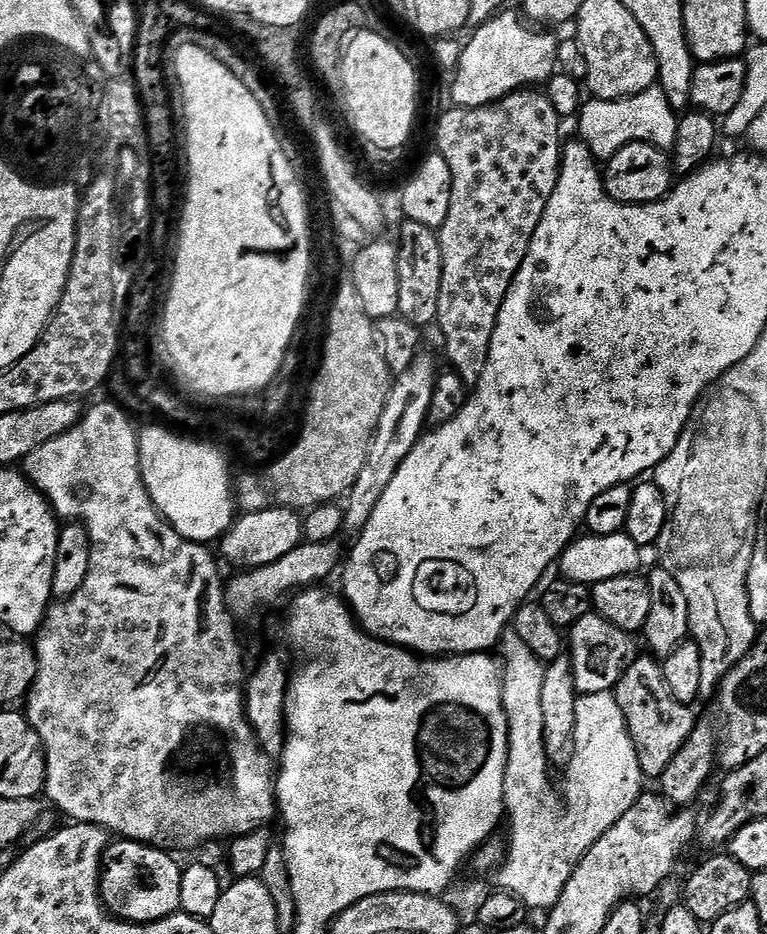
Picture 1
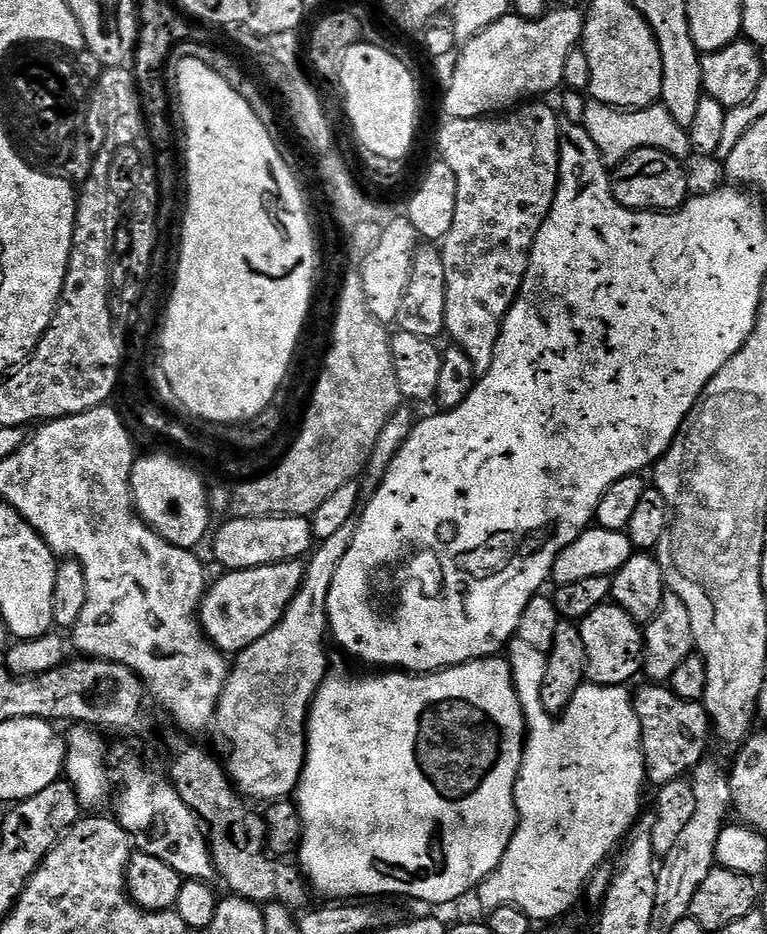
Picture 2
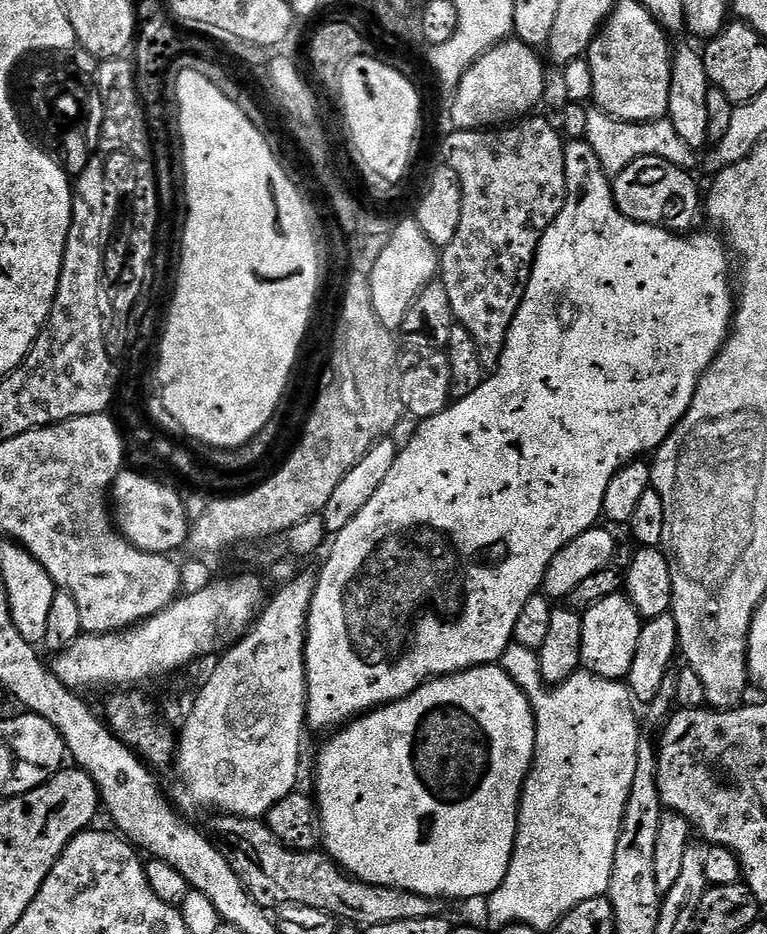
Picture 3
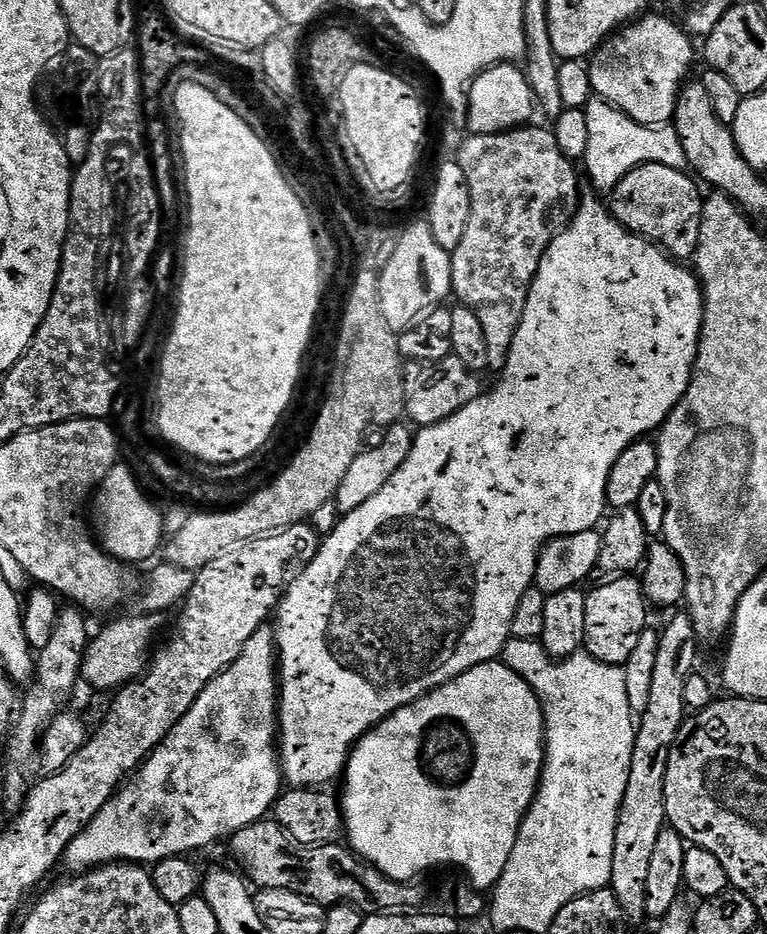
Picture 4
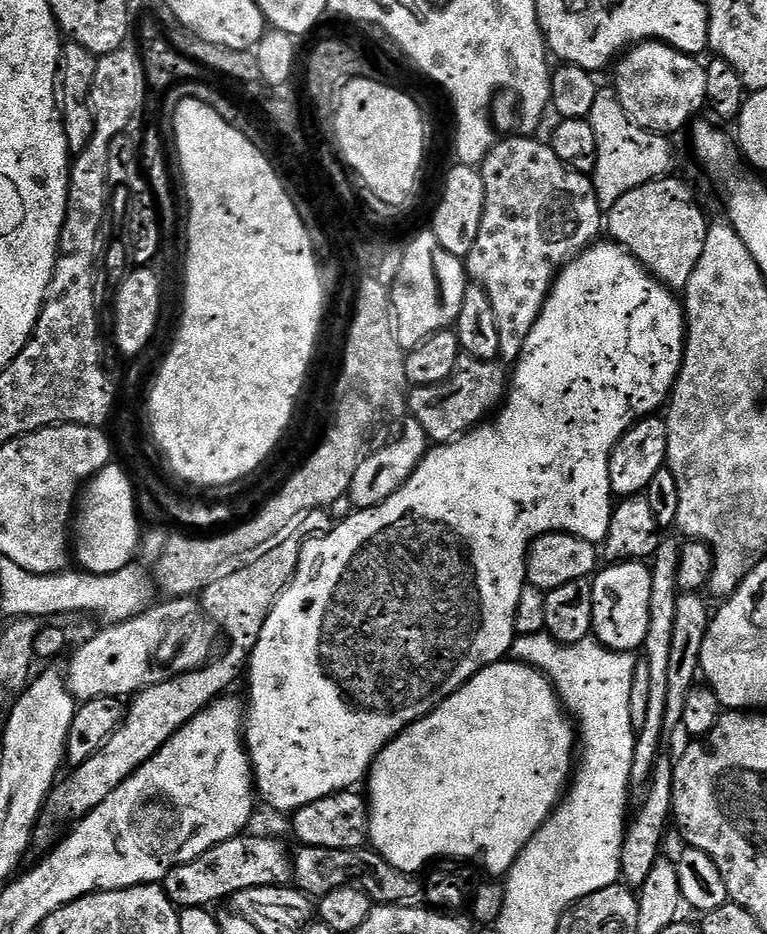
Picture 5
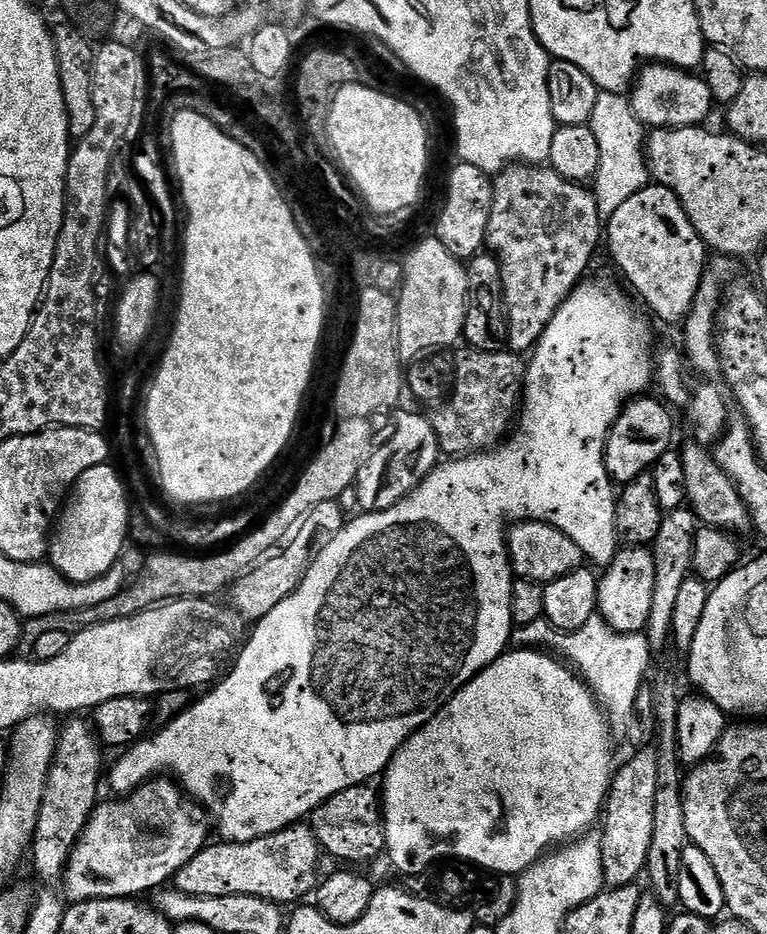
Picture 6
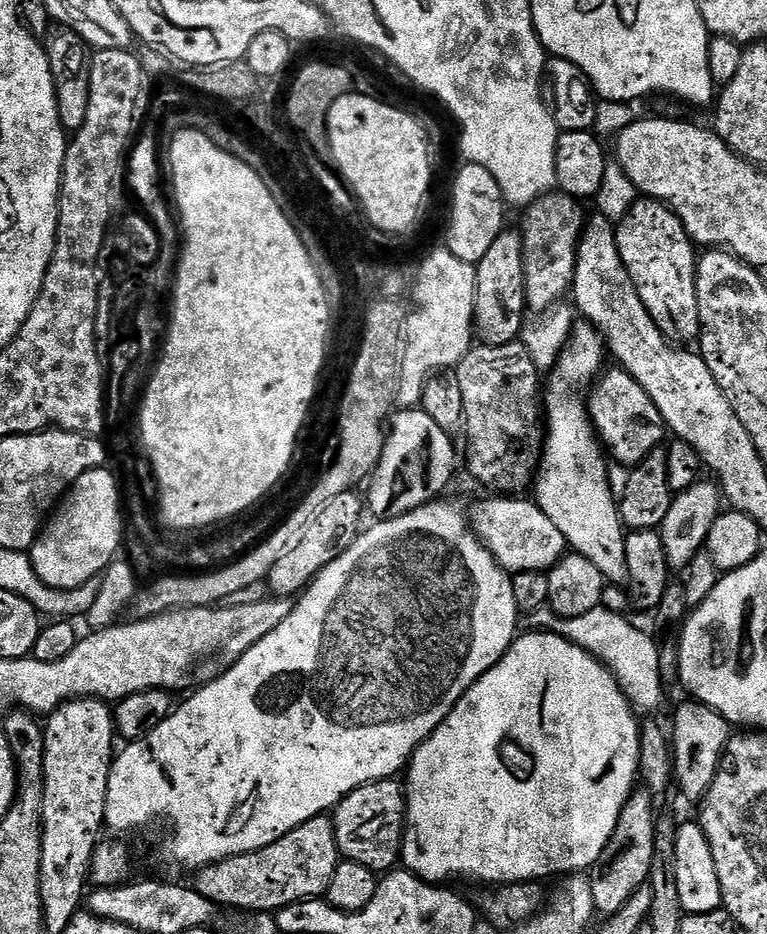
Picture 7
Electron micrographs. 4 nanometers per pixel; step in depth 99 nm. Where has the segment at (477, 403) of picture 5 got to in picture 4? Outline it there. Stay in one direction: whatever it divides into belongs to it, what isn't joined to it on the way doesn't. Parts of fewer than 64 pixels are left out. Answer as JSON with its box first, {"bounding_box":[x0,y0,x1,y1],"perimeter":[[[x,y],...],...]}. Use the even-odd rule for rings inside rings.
{"bounding_box":[404,355,482,426],"perimeter":[[[454,355],[441,360],[420,362],[409,367],[404,377],[404,410],[407,419],[413,425],[427,426],[458,414],[458,410],[462,410],[462,406],[466,406],[480,397],[482,391],[480,379],[481,377],[477,373],[471,372]]]}

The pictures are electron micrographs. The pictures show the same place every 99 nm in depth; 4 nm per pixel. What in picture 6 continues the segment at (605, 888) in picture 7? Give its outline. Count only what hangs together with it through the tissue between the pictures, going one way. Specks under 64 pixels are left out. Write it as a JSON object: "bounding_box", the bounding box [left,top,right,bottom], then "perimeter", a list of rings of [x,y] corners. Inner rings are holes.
{"bounding_box":[602,746,658,889],"perimeter":[[[649,746],[633,751],[631,755],[621,768],[619,765],[615,769],[602,813],[602,870],[605,885],[609,889],[635,884],[645,875],[650,854],[650,838],[654,838],[654,797],[658,787],[656,749]]]}

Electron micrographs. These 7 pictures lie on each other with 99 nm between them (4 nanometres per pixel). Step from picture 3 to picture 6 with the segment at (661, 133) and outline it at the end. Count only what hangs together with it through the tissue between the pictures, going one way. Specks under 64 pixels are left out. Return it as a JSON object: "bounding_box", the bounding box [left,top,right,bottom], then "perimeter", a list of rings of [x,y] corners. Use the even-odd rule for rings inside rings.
{"bounding_box":[590,92,650,218],"perimeter":[[[602,92],[594,106],[590,127],[598,141],[602,162],[598,162],[598,174],[594,181],[594,195],[601,218],[615,216],[618,206],[627,202],[638,190],[650,184],[648,157],[646,155],[646,129],[638,122],[632,109],[632,101],[619,92]]]}

